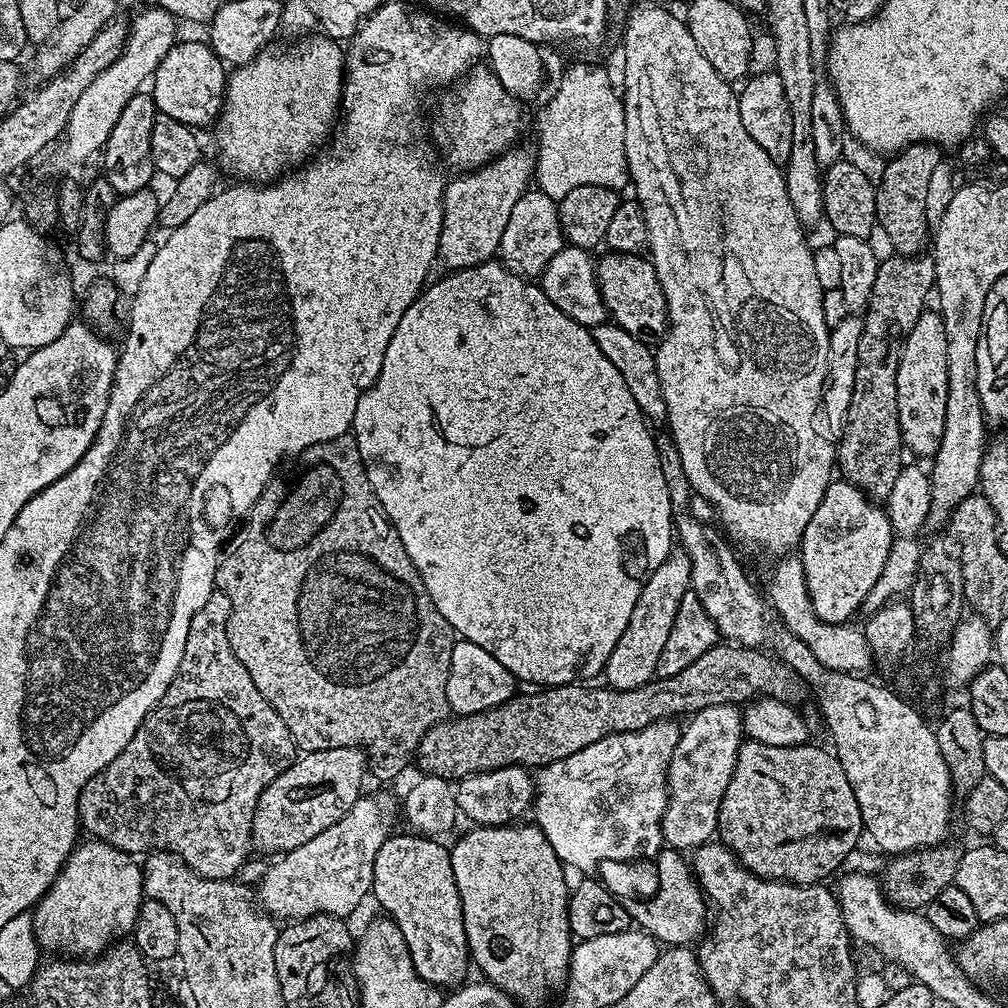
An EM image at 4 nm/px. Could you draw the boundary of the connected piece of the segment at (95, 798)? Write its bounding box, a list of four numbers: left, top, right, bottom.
[76,590,298,880]

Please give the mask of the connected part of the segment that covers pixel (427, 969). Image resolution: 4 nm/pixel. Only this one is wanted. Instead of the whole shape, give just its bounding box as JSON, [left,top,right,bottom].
[371,834,470,990]

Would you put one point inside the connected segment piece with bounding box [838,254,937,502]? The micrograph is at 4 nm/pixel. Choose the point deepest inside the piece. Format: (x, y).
(869, 451)

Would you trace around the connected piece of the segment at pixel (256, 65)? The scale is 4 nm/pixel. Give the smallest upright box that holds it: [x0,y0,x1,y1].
[214,34,346,182]

